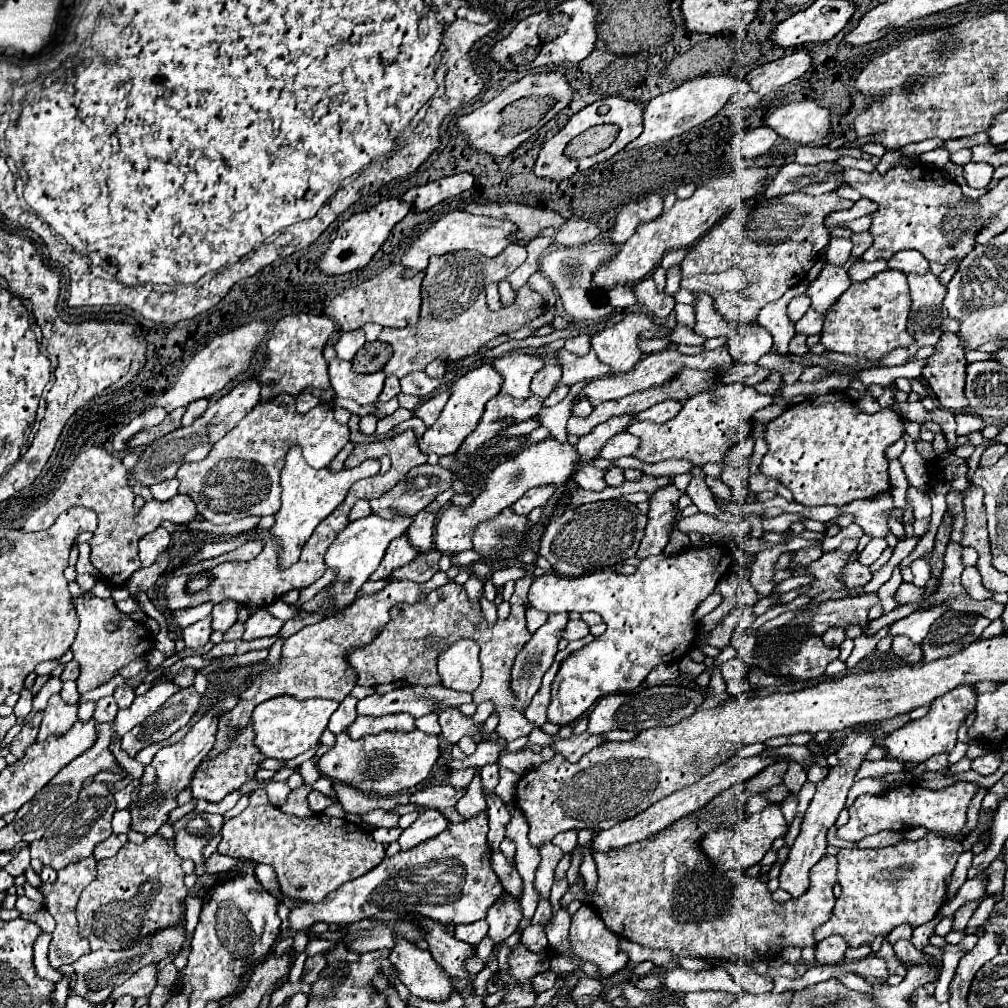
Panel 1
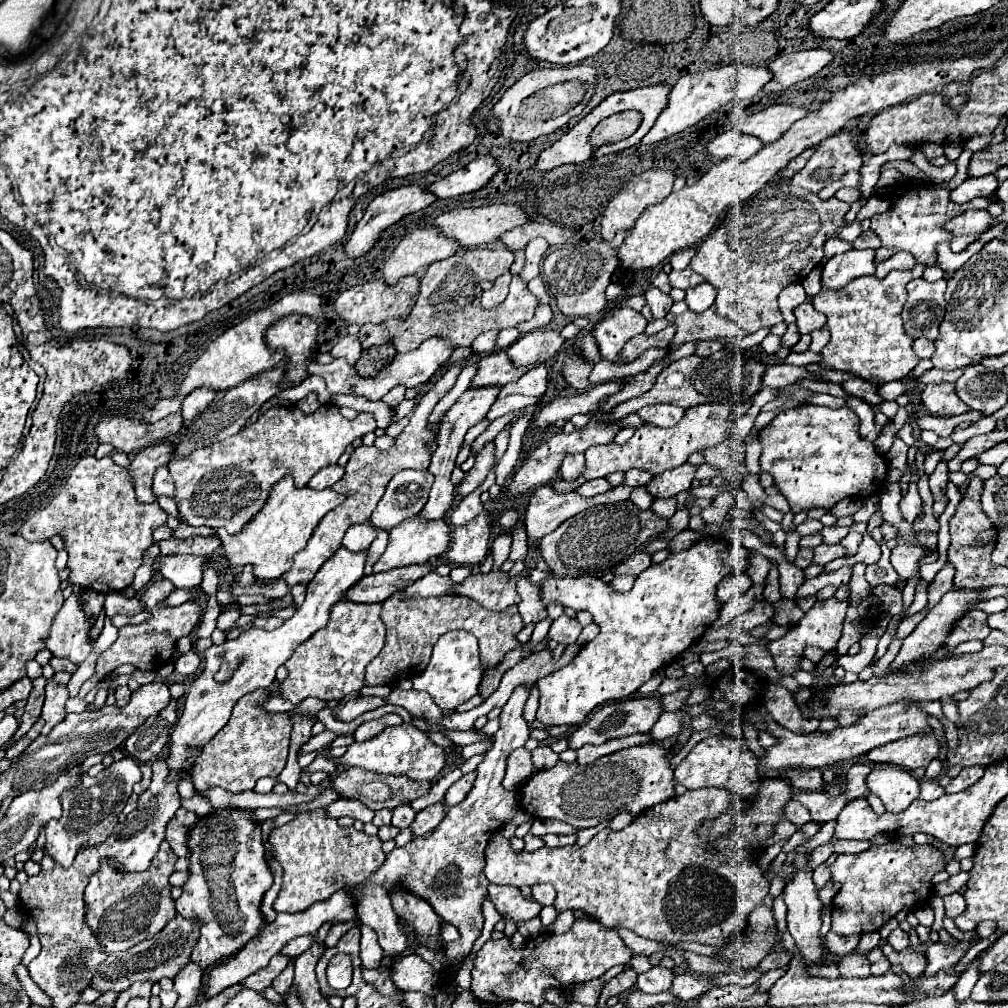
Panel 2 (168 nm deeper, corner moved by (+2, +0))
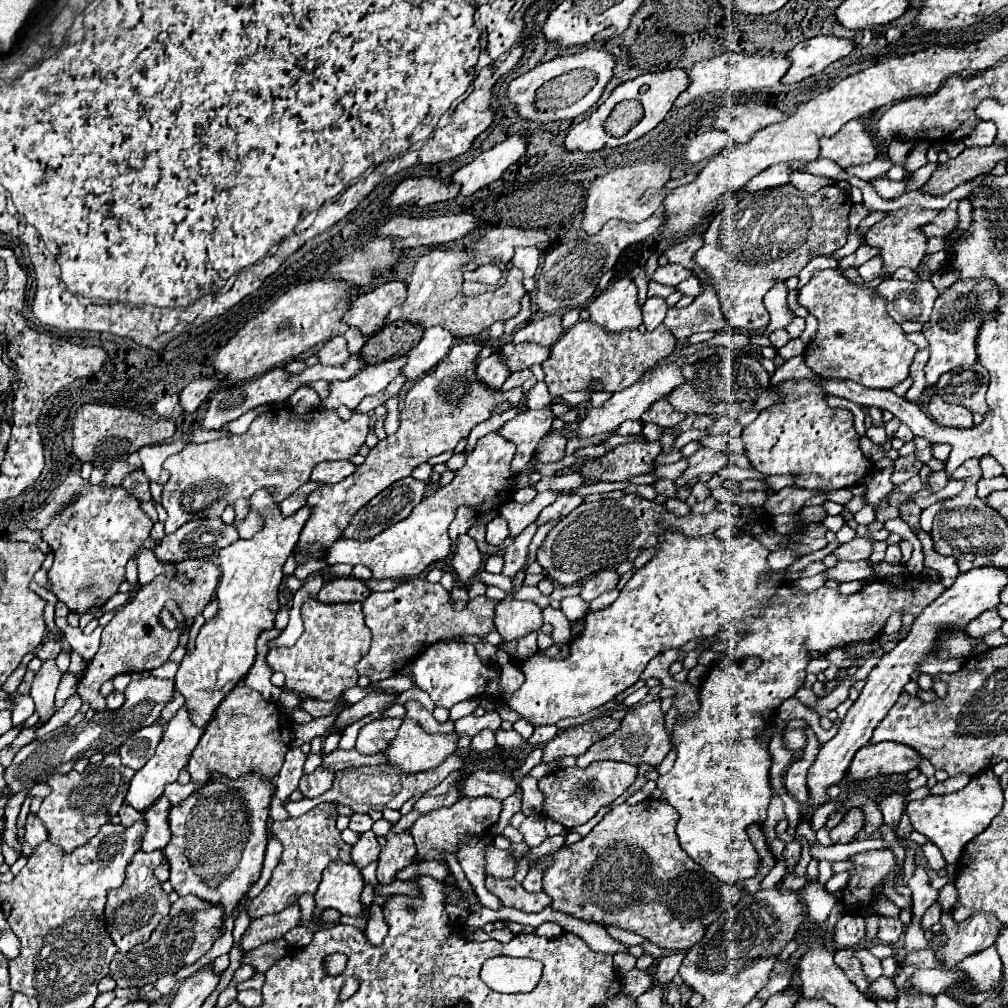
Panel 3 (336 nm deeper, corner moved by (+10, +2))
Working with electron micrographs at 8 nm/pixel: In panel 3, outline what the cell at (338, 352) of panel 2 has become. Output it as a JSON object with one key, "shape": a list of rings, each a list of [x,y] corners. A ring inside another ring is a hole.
{"shape":[[[336,336],[328,340],[324,346],[320,346],[318,358],[320,358],[320,364],[326,364],[326,366],[344,366],[346,360],[350,358],[344,336]]]}

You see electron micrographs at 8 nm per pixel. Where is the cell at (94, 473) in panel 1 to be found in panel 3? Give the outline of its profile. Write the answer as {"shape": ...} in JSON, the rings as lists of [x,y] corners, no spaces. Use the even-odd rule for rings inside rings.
{"shape":[[[76,470],[68,474],[68,478],[58,486],[54,500],[46,508],[42,508],[26,526],[30,530],[38,530],[42,534],[42,540],[52,548],[54,564],[48,570],[48,578],[52,582],[50,590],[70,610],[84,614],[88,608],[104,604],[112,594],[118,592],[118,586],[124,582],[126,562],[148,540],[152,524],[154,522],[142,512],[140,502],[132,494],[128,494],[124,486],[110,486],[106,482],[90,484],[90,480],[84,480],[80,476],[80,470]]]}

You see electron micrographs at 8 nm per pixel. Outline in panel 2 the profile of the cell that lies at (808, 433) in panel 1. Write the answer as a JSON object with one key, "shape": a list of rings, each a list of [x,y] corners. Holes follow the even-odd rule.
{"shape":[[[802,404],[790,410],[780,410],[774,420],[760,430],[760,444],[762,444],[762,456],[760,456],[760,468],[768,474],[772,474],[778,490],[788,500],[792,512],[800,510],[812,510],[812,508],[826,508],[832,510],[836,502],[844,498],[866,498],[882,486],[886,480],[888,464],[884,456],[880,456],[872,442],[864,440],[858,432],[858,416],[854,410],[830,410],[826,406],[814,406],[814,404]]]}

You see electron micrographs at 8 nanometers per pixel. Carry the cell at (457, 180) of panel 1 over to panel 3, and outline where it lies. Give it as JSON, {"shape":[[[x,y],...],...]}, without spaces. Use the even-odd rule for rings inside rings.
{"shape":[[[514,134],[506,138],[502,144],[496,144],[494,148],[482,152],[476,156],[470,164],[458,168],[448,182],[460,186],[460,196],[470,196],[482,186],[488,186],[490,182],[498,180],[502,172],[518,162],[526,152],[526,136]]]}

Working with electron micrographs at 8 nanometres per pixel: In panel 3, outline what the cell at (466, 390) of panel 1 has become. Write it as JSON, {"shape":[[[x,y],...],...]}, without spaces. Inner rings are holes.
{"shape":[[[506,344],[496,352],[502,362],[506,364],[506,368],[510,372],[518,372],[524,368],[530,368],[534,364],[542,364],[548,354],[550,348],[542,348],[542,346],[532,346],[532,344]]]}

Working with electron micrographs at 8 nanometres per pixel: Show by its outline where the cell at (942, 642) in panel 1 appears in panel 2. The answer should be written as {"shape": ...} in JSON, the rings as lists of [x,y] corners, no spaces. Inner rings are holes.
{"shape":[[[982,610],[968,612],[968,616],[964,616],[960,620],[960,624],[954,626],[952,634],[948,636],[946,644],[942,646],[942,656],[946,652],[954,650],[962,642],[968,642],[968,640],[984,640],[990,634],[990,626],[986,622],[988,622],[988,614],[986,612],[982,612]]]}

